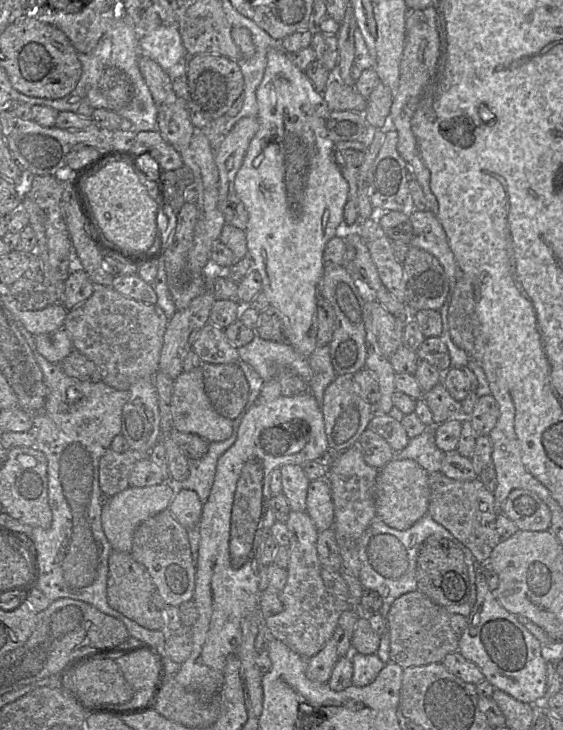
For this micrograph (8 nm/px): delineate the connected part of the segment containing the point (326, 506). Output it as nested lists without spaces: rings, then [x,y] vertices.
[[[318,479],[309,483],[306,513],[310,516],[319,532],[333,529],[333,501],[330,486],[326,479]]]

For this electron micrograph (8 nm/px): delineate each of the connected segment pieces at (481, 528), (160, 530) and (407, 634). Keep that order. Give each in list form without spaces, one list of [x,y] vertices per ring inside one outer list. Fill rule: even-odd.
[[[440,471],[429,474],[428,515],[465,545],[481,563],[488,562],[492,550],[500,542],[496,530],[499,513],[494,495],[480,479],[458,481],[446,477]]]
[[[168,509],[146,519],[136,528],[130,554],[146,568],[166,606],[179,607],[186,601],[193,601],[196,568],[191,556],[187,529]]]
[[[419,590],[398,597],[391,605],[387,615],[390,639],[390,662],[403,669],[441,663],[445,656],[459,648],[459,636],[450,625],[450,614],[445,607],[431,601]]]

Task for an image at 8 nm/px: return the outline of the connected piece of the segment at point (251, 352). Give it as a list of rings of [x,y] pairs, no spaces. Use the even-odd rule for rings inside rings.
[[[256,335],[245,346],[237,348],[239,360],[249,364],[266,382],[274,379],[278,368],[290,368],[308,385],[313,370],[308,358],[298,354],[288,343],[277,343]]]

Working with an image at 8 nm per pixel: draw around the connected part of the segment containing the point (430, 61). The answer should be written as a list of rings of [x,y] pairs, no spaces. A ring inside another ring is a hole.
[[[432,7],[422,12],[425,15],[425,21],[406,29],[404,49],[400,61],[399,85],[393,98],[386,125],[383,125],[381,129],[378,130],[385,134],[389,130],[395,130],[397,132],[397,150],[406,163],[412,166],[413,177],[419,182],[423,189],[429,211],[437,216],[439,203],[430,187],[430,171],[421,158],[417,141],[411,128],[411,119],[422,95],[424,86],[435,70],[439,55],[439,34],[436,25],[436,12]],[[389,122],[391,122],[390,125],[388,125]]]

